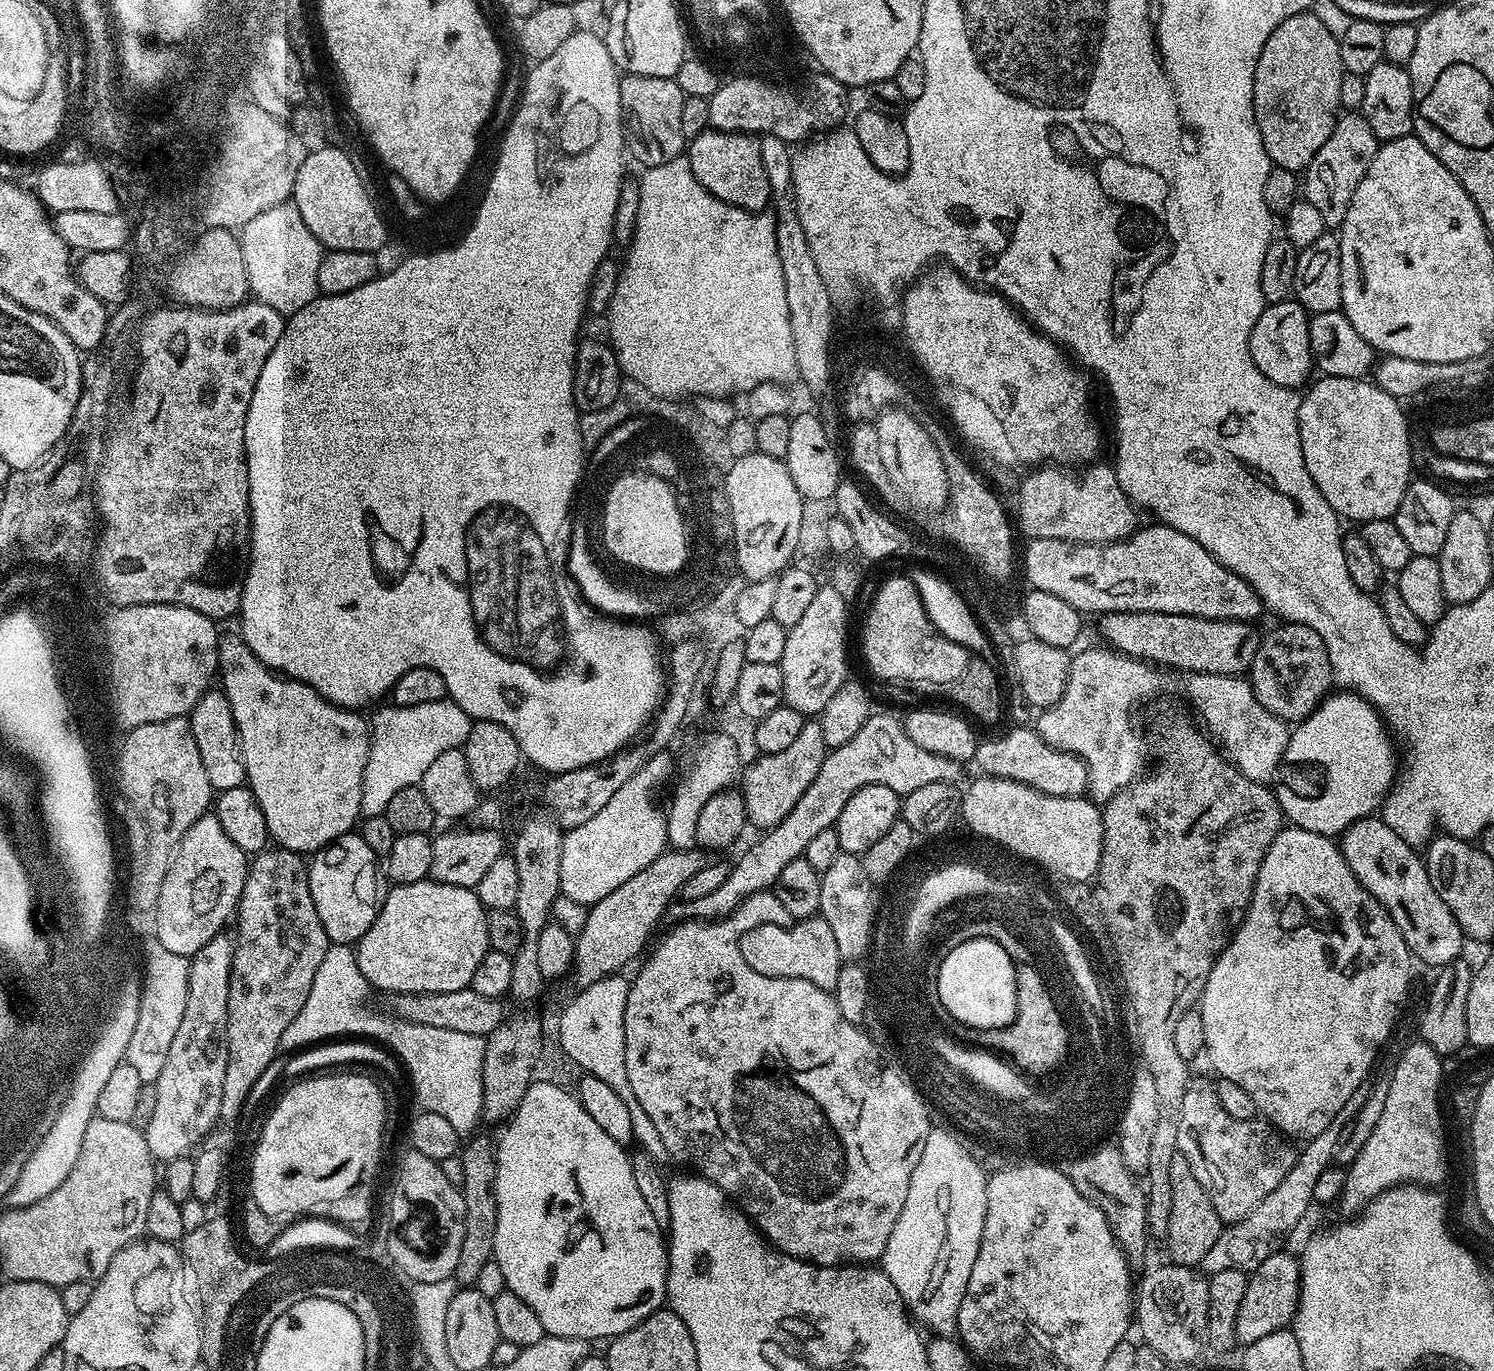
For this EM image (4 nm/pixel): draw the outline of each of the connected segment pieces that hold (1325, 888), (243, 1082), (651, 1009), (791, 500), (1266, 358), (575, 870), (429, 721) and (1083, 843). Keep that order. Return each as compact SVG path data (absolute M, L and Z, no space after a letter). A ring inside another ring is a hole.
M1295 826L1281 827L1270 850L1266 850L1266 858L1258 870L1252 901L1248 903L1244 920L1216 959L1204 987L1204 995L1198 1001L1202 1023L1206 1025L1206 1057L1212 1063L1213 1070L1220 1072L1216 1074L1222 1074L1223 1079L1242 1086L1242 1090L1246 1090L1246 1094L1254 1098L1257 1113L1273 1128L1288 1128L1287 1135L1297 1136L1300 1142L1313 1140L1324 1132L1326 1126L1335 1123L1338 1110L1346 1106L1350 1094L1361 1088L1364 1079L1369 1079L1368 1071L1371 1070L1380 1047L1391 1038L1392 1027L1400 1016L1400 1007L1408 996L1408 987L1412 984L1412 964L1414 965L1414 957L1398 926L1394 926L1386 909L1354 878L1350 866L1346 866L1344 855L1340 853L1339 843L1333 837L1314 834L1310 830Z
M282 847L267 848L257 853L249 863L248 877L240 895L240 903L234 913L235 923L240 923L240 933L235 933L236 953L230 974L230 998L228 999L228 1061L226 1082L222 1082L222 1106L220 1120L235 1121L243 1113L244 1103L262 1070L277 1059L282 1048L282 1034L286 1026L294 1022L298 1010L306 1003L306 994L314 986L314 974L326 958L330 941L314 910L314 898L310 898L308 864L298 852L286 851Z
M769 890L759 892L758 894L750 894L750 898L746 898L738 905L729 916L717 918L715 920L697 920L689 918L683 922L677 923L676 928L672 928L660 941L655 941L656 949L652 953L647 953L648 961L640 968L640 973L635 977L631 977L628 986L628 997L626 998L626 1018L624 1019L624 1033L626 1034L626 1074L630 1077L630 1087L634 1089L634 1098L638 1098L638 1106L642 1106L642 1110L646 1110L646 1115L649 1116L650 1122L654 1122L655 1128L658 1130L658 1135L662 1138L662 1146L665 1153L669 1157L673 1156L680 1164L689 1164L691 1171L698 1176L704 1176L710 1182L714 1182L714 1186L718 1186L718 1190L722 1190L728 1195L729 1200L757 1225L765 1240L768 1241L771 1247L784 1252L787 1256L793 1256L802 1261L807 1261L810 1264L819 1264L826 1268L834 1268L837 1266L864 1266L869 1262L876 1262L883 1257L886 1250L886 1242L890 1242L890 1233L894 1230L894 1222L898 1222L898 1214L902 1214L902 1206L906 1206L906 1190L910 1190L910 1174L911 1164L916 1163L916 1153L912 1149L914 1142L926 1140L930 1131L930 1124L924 1121L924 1108L918 1107L915 1094L910 1094L912 1088L904 1088L904 1080L896 1080L896 1072L890 1075L882 1074L872 1064L872 1055L870 1054L870 1046L865 1042L865 1035L858 1029L857 1025L847 1021L842 1016L838 1008L838 1002L835 1000L833 993L826 988L814 986L814 982L806 982L798 978L786 978L785 976L777 976L769 974L767 971L760 968L751 968L746 966L746 961L742 959L742 954L738 950L738 942L740 936L746 930L754 930L754 926L762 926L763 924L782 924L789 925L793 923L793 918L786 910L786 906L776 903L775 891Z
M761 452L749 456L738 456L725 479L725 490L733 518L733 538L736 547L736 566L745 581L775 578L793 563L792 555L800 544L800 531L804 528L806 501L798 494L794 478L783 460L770 458Z
M1289 298L1267 305L1254 322L1254 330L1250 334L1250 358L1254 366L1258 366L1258 370L1270 378L1270 382L1293 390L1299 389L1299 384L1309 383L1308 375L1314 372L1308 333L1309 319L1308 311L1295 299Z
M664 749L648 759L602 810L563 835L559 880L561 893L567 899L585 906L594 905L667 850L667 815L658 808L656 794L674 770L674 758L670 753Z
M450 698L438 702L422 702L422 706L387 706L370 720L370 754L366 770L362 774L362 806L364 816L382 816L390 798L398 790L419 785L422 774L446 750L463 748L473 724L472 717L465 714Z
M983 774L975 778L977 780L968 789L963 789L960 798L960 816L965 820L968 832L976 828L997 836L1017 851L1045 861L1067 876L1095 877L1100 859L1088 858L1088 838L1092 838L1092 830L1098 830L1098 822L1104 822L1104 818L1101 809L1091 799L1042 794L1022 782L1006 778Z

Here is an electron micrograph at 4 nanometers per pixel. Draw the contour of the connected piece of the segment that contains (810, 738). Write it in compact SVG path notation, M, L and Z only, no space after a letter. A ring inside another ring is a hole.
M806 722L802 726L802 734L782 754L757 755L752 765L743 769L738 780L739 791L744 793L744 805L748 811L748 819L760 830L772 828L794 806L798 806L798 798L806 794L806 786L814 782L814 777L829 754L829 746L823 740L822 726L819 722Z

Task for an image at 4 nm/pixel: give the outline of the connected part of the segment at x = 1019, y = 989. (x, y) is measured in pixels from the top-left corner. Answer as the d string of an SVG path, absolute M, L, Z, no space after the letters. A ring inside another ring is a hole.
M1026 968L1023 973L1016 973L1016 998L1020 1003L1016 1006L1014 1022L1010 1022L1008 1027L982 1030L955 1020L954 1023L948 1024L948 1028L959 1030L958 1043L968 1048L995 1053L1024 1074L1028 1070L1043 1071L1044 1068L1052 1067L1064 1051L1064 1029L1052 1009L1052 1002L1048 1000L1047 993L1048 990L1040 984L1035 972Z

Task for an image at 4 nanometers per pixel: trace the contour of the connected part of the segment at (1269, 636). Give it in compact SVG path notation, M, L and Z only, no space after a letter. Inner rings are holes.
M1287 622L1277 625L1273 632L1265 631L1261 635L1250 669L1250 683L1258 702L1262 702L1270 714L1289 726L1295 726L1305 720L1333 691L1332 667L1326 642L1322 642L1318 630Z

